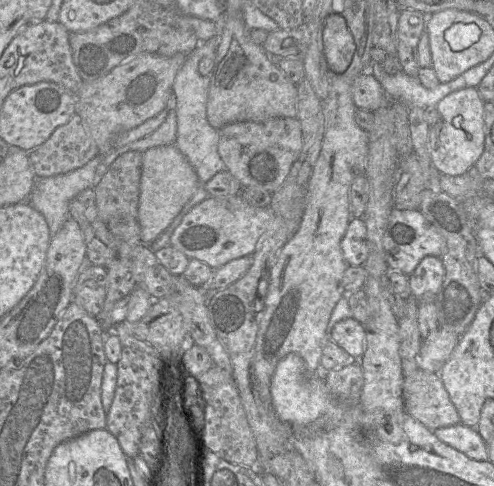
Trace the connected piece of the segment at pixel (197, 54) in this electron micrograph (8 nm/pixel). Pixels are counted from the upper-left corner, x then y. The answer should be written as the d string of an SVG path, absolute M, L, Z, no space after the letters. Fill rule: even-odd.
M199 44L196 49L187 56L186 61L179 69L172 85L172 92L177 99L175 113L177 116L177 135L174 145L185 156L190 165L194 168L199 186L196 193L183 207L181 212L174 218L171 224L155 239L150 248L155 252L170 245L170 237L176 227L181 223L184 216L197 204L205 200L209 195L204 185L216 173L226 170L225 164L218 154L218 130L213 128L207 120L207 98L210 86L210 76L204 77L199 73L200 61L208 56L214 55L216 45Z

